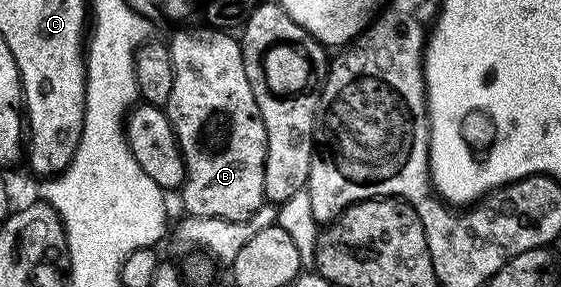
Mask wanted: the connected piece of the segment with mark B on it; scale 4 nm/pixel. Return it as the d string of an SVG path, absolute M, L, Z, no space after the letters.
M207 25L192 27L189 31L176 31L172 40L167 40L166 46L172 64L174 65L174 89L170 89L170 97L166 104L166 114L172 132L176 134L176 144L180 147L180 156L184 158L184 182L179 188L178 194L184 202L184 207L189 216L198 218L222 218L226 221L244 222L255 213L260 206L266 203L264 198L264 166L266 165L266 125L262 125L262 117L258 113L258 105L254 101L254 93L250 81L246 77L246 65L244 55L240 51L240 39L235 34L224 29L213 29Z

